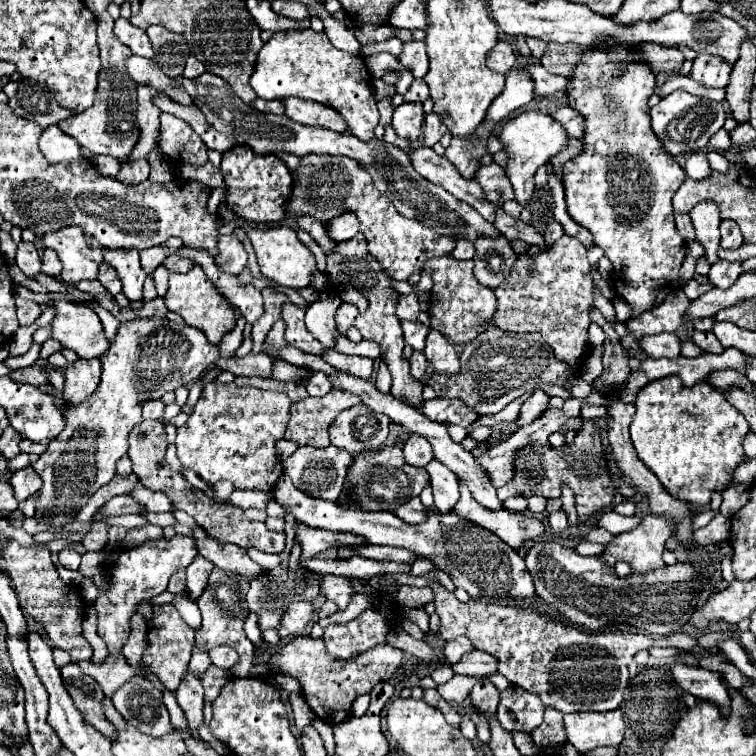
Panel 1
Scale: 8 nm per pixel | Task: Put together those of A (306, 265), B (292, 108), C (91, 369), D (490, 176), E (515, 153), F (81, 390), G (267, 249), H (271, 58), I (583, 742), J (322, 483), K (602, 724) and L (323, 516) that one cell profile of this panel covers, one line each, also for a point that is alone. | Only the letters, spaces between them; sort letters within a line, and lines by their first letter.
A G
B
C F
D
E
H
I K
J
L

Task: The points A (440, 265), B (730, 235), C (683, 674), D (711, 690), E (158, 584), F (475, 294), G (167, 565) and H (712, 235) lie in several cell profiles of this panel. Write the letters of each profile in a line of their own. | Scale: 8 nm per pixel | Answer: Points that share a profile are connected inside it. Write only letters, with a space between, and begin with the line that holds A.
A F
B
C D
E G
H

